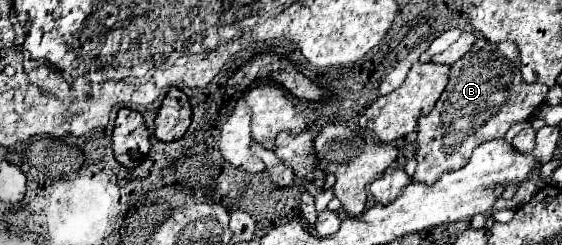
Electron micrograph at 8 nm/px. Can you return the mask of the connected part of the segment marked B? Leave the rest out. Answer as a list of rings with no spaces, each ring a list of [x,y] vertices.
[[[475,41],[471,51],[451,65],[449,83],[435,109],[417,123],[417,171],[413,181],[435,183],[443,173],[463,167],[473,149],[491,139],[503,139],[517,121],[527,121],[545,103],[545,85],[525,83],[519,71],[519,49],[511,41]]]

